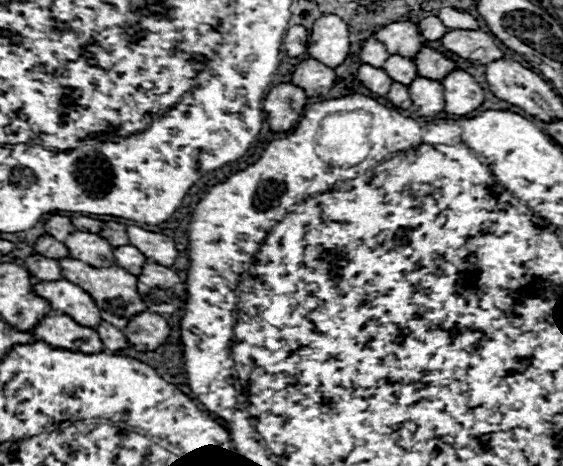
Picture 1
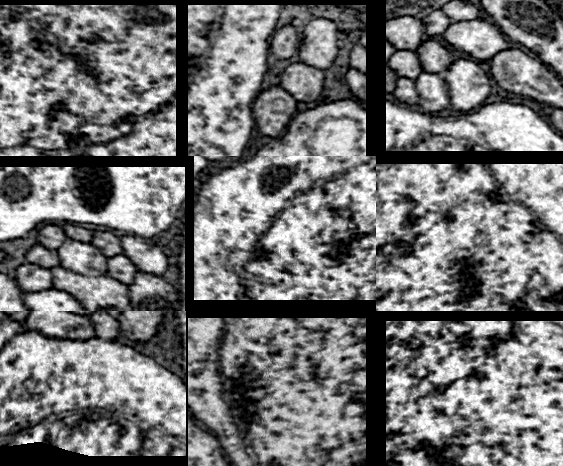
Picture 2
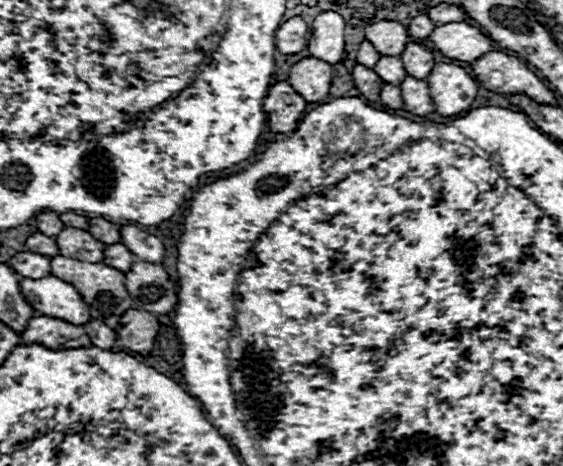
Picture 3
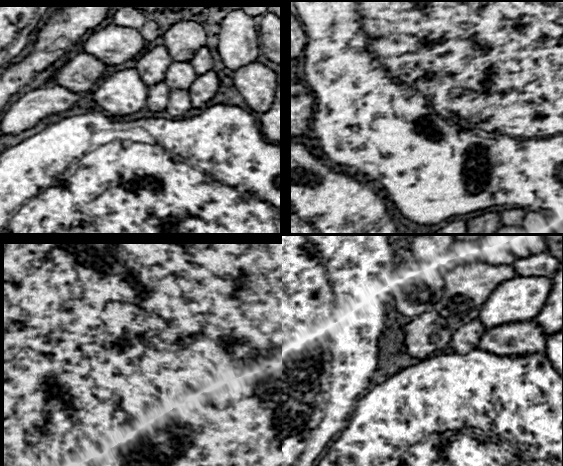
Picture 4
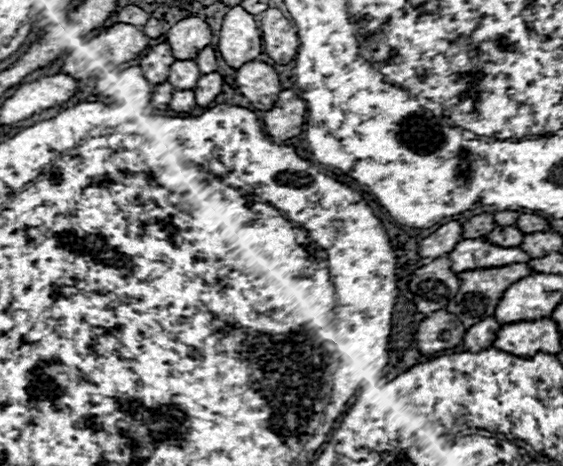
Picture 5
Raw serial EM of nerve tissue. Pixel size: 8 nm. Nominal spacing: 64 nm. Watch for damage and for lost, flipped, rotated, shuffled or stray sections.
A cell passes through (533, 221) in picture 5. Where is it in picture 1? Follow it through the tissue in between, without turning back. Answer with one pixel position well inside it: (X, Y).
(60, 227)

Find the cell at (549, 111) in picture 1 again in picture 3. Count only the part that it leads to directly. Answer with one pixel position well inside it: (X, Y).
(517, 79)

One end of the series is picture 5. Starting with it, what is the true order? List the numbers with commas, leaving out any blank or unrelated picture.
5, 4, 3, 2, 1

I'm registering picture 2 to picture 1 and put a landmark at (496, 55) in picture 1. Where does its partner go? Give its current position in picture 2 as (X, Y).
(506, 50)

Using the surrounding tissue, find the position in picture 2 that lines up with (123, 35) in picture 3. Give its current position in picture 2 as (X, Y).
(111, 40)

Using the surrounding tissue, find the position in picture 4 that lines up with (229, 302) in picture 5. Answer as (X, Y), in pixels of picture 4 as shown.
(239, 313)

